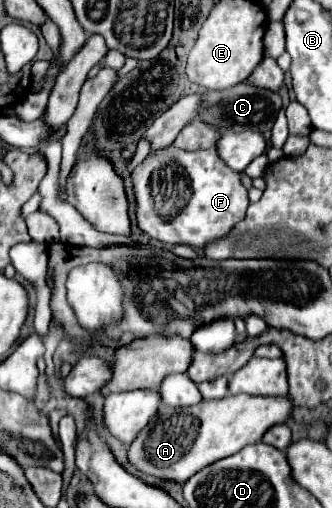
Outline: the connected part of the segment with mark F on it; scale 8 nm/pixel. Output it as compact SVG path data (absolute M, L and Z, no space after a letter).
M169 145L163 153L151 153L131 177L137 227L169 245L185 243L205 249L207 243L225 237L231 225L243 219L249 205L247 189L241 185L241 173L227 169L215 149L183 151Z

